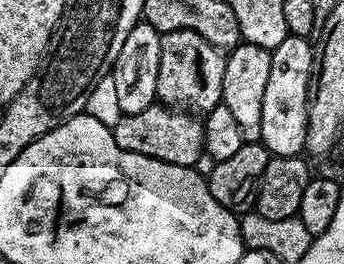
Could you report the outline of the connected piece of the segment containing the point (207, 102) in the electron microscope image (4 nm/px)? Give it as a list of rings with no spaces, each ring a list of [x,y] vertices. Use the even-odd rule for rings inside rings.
[[[175,30],[160,35],[162,60],[158,64],[157,99],[163,105],[189,112],[207,112],[221,105],[222,76],[226,76],[226,58],[198,32]]]

